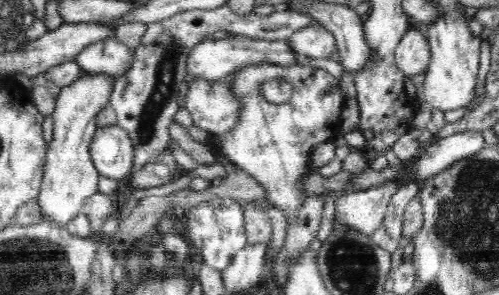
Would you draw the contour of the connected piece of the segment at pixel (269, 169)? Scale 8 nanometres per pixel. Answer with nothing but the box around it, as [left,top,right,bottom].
[210,64,346,224]

